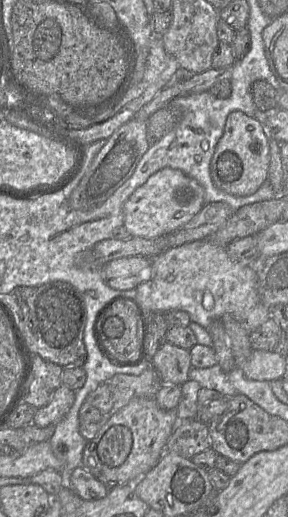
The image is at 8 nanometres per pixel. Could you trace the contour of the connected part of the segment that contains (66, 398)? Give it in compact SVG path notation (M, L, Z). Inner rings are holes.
M62 384L46 406L35 410L32 424L47 427L62 421L75 401L75 392Z

